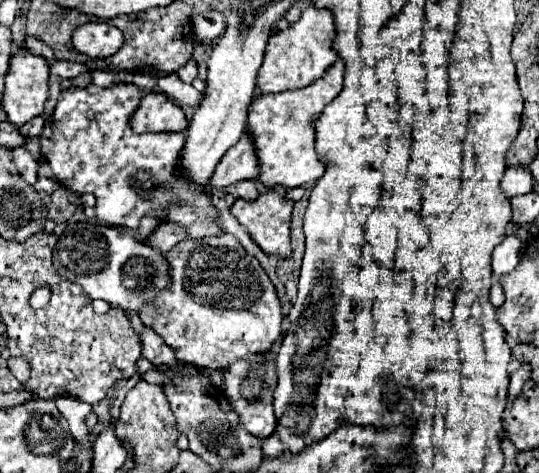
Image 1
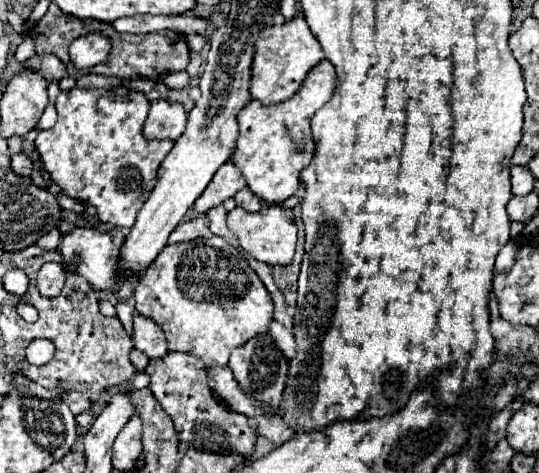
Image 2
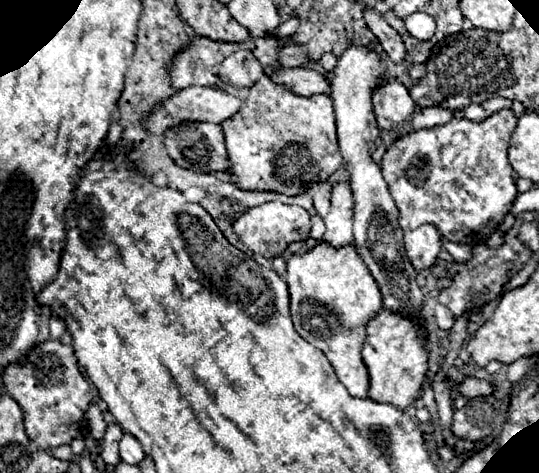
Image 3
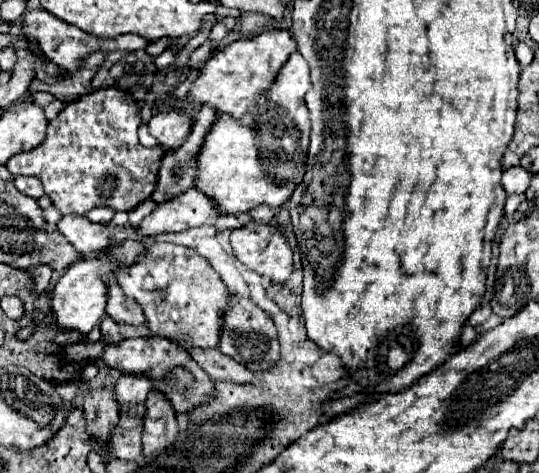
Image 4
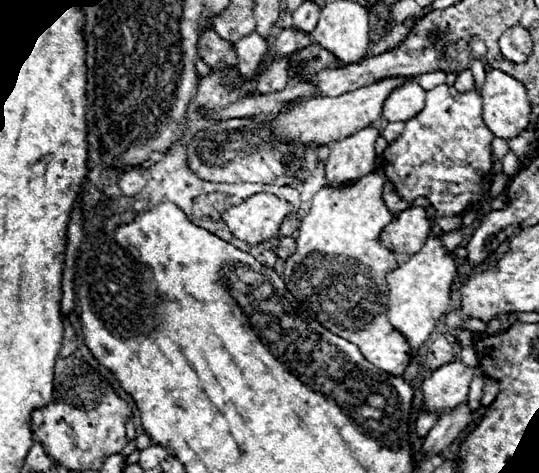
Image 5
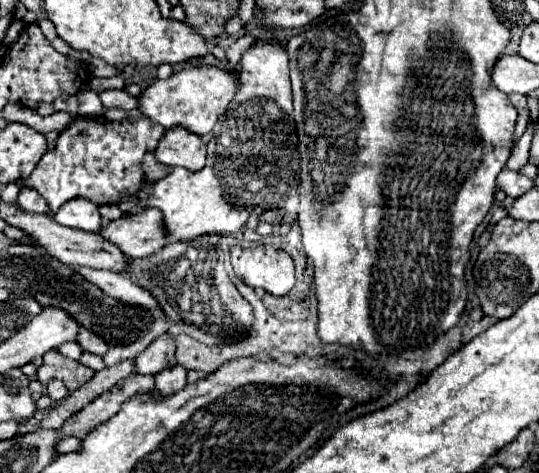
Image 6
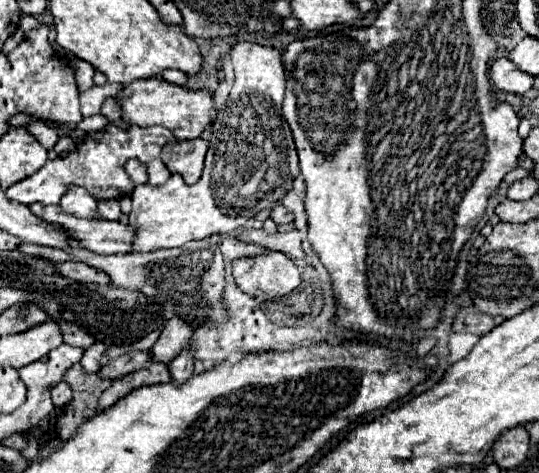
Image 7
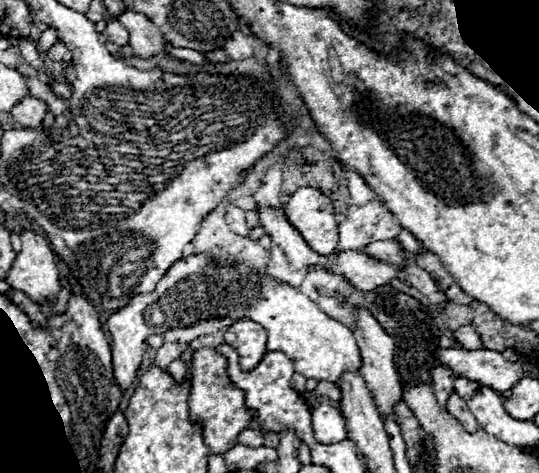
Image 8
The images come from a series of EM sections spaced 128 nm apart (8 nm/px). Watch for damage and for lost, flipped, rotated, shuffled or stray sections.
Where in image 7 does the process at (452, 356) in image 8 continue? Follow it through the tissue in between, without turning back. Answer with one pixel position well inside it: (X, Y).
(41, 377)

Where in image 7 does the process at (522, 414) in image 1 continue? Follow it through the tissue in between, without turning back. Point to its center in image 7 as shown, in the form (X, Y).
(512, 447)

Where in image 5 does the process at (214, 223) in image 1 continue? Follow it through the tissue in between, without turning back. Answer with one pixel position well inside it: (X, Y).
(443, 153)

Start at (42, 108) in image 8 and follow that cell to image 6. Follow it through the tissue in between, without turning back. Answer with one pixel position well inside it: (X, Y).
(511, 74)

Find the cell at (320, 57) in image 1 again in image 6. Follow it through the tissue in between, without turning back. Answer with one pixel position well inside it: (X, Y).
(195, 99)

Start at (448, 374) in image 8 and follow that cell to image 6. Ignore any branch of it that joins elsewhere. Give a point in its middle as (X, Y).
(89, 341)

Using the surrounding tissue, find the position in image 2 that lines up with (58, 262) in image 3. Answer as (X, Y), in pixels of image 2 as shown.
(439, 365)

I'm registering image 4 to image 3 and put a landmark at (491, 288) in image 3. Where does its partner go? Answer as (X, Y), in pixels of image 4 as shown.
(146, 46)

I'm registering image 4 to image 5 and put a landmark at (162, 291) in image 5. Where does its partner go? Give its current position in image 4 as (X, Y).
(381, 283)

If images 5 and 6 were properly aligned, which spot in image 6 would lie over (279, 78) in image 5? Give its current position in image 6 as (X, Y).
(143, 333)

